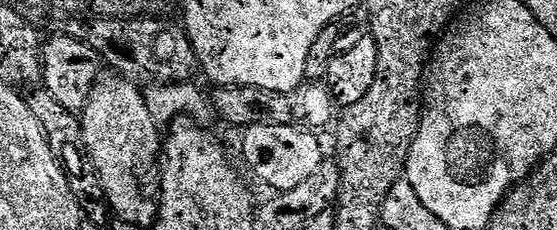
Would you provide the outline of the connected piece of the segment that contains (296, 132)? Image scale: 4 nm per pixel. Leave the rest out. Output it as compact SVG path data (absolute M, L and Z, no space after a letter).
M256 124L246 127L243 138L243 158L247 161L247 166L264 182L267 186L272 186L275 192L284 190L291 190L297 188L299 184L308 180L309 176L313 176L318 172L318 166L321 165L325 159L325 153L321 147L314 133L300 130L297 126L276 126L274 124Z

